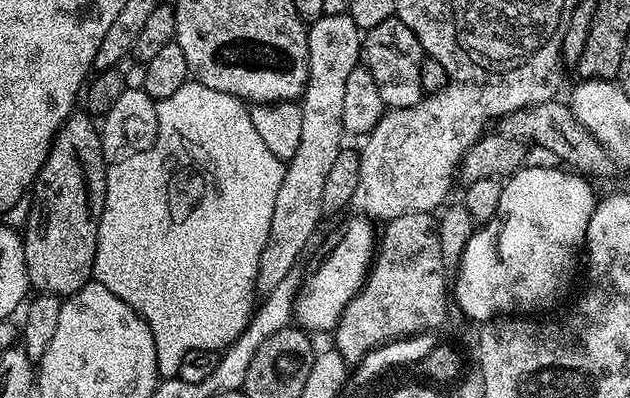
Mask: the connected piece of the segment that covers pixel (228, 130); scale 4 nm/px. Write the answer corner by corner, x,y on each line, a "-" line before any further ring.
189,81
173,93
173,97
158,100
157,135
149,149
128,157
120,163
112,163
107,169
105,185
105,205
101,213
101,221
97,229
97,249
95,250
95,270
93,279
98,286
109,289
125,305
135,310
147,324
151,326
153,341
157,349
157,369
163,379
174,379
181,369
181,360
190,351
222,352
247,328
257,303
255,278
261,261
261,249
265,249
269,237
269,221
273,221
273,201
277,201
277,189
283,180
284,160
273,157
265,146
265,141
253,129
251,112
248,104
217,89
209,89
209,85

